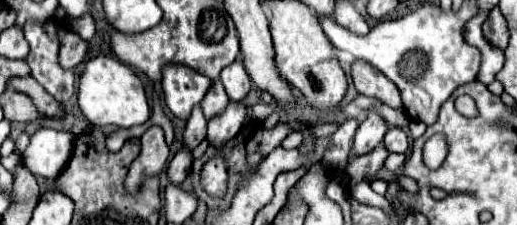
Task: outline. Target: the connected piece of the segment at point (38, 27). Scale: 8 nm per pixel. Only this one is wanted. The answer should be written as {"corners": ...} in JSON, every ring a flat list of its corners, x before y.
{"corners":[[28,22,24,27,24,37,31,43,31,53,27,55,27,63,31,67,33,79,51,93,57,101,67,101,75,91,75,75,71,69,61,69,57,61,59,53,59,23]]}

